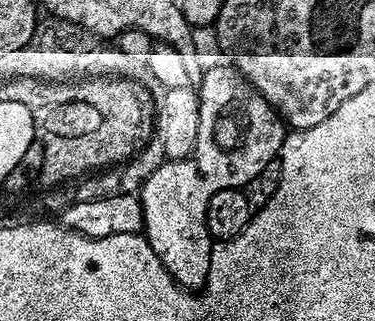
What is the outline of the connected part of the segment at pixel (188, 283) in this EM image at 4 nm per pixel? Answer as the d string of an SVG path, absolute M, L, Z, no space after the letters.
M222 63L213 69L206 69L204 78L198 82L198 92L198 139L192 155L180 161L165 160L158 171L146 179L138 194L143 209L143 236L147 237L162 267L166 267L168 276L189 291L203 290L208 282L213 246L206 227L206 203L210 203L210 195L214 195L214 191L247 186L258 175L258 171L266 167L266 163L279 158L286 136L286 126L280 114L231 64Z

